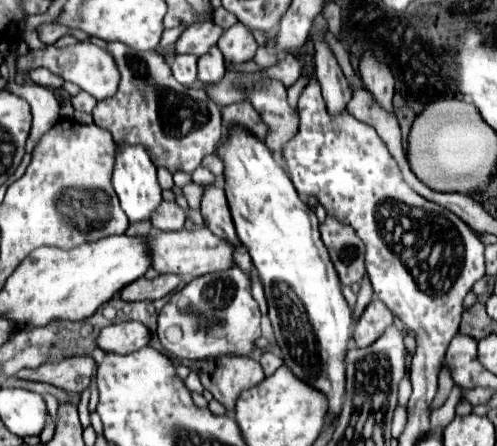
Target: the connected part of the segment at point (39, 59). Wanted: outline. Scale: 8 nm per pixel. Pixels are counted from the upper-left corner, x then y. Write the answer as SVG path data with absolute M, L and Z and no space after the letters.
M46 45L44 49L30 49L25 56L16 55L16 73L31 71L38 67L46 67L52 73L60 75L64 81L76 83L80 89L84 89L98 101L114 95L118 89L118 83L120 83L120 71L116 67L114 57L96 45L74 45L74 47L64 47L64 49Z

